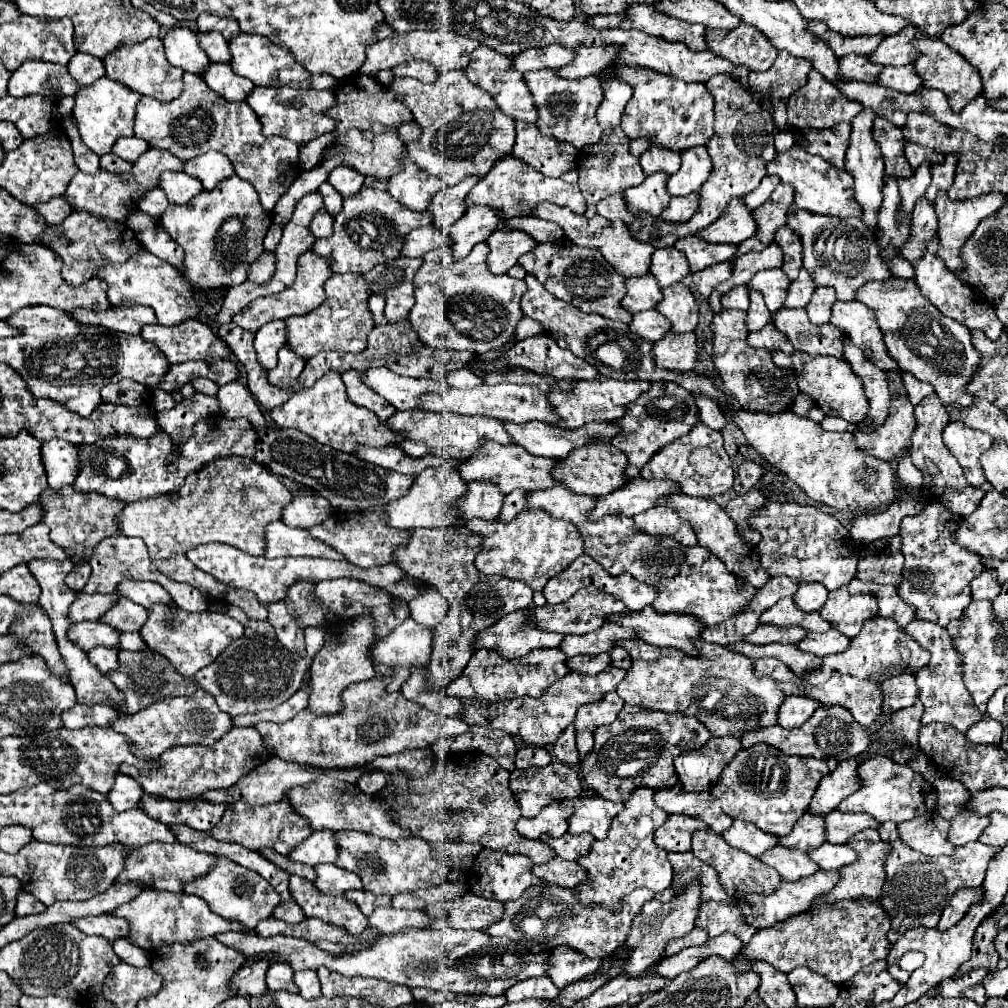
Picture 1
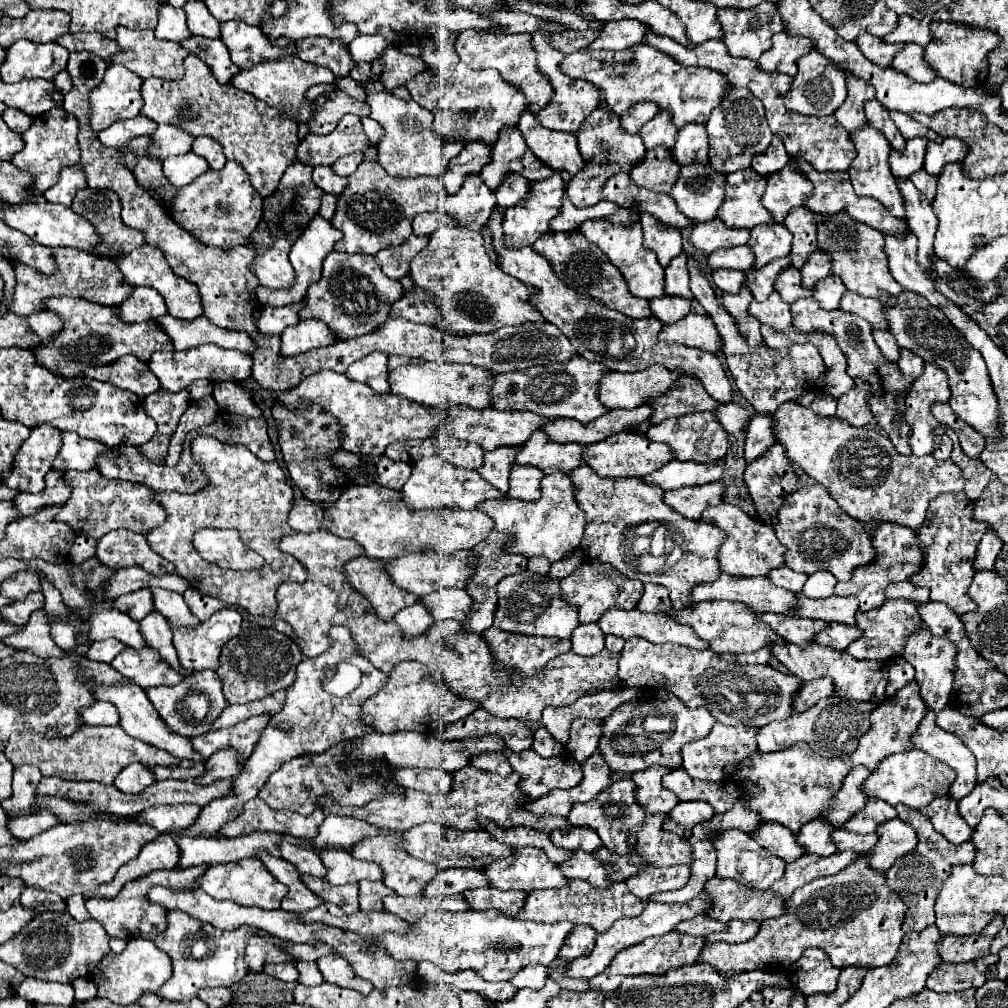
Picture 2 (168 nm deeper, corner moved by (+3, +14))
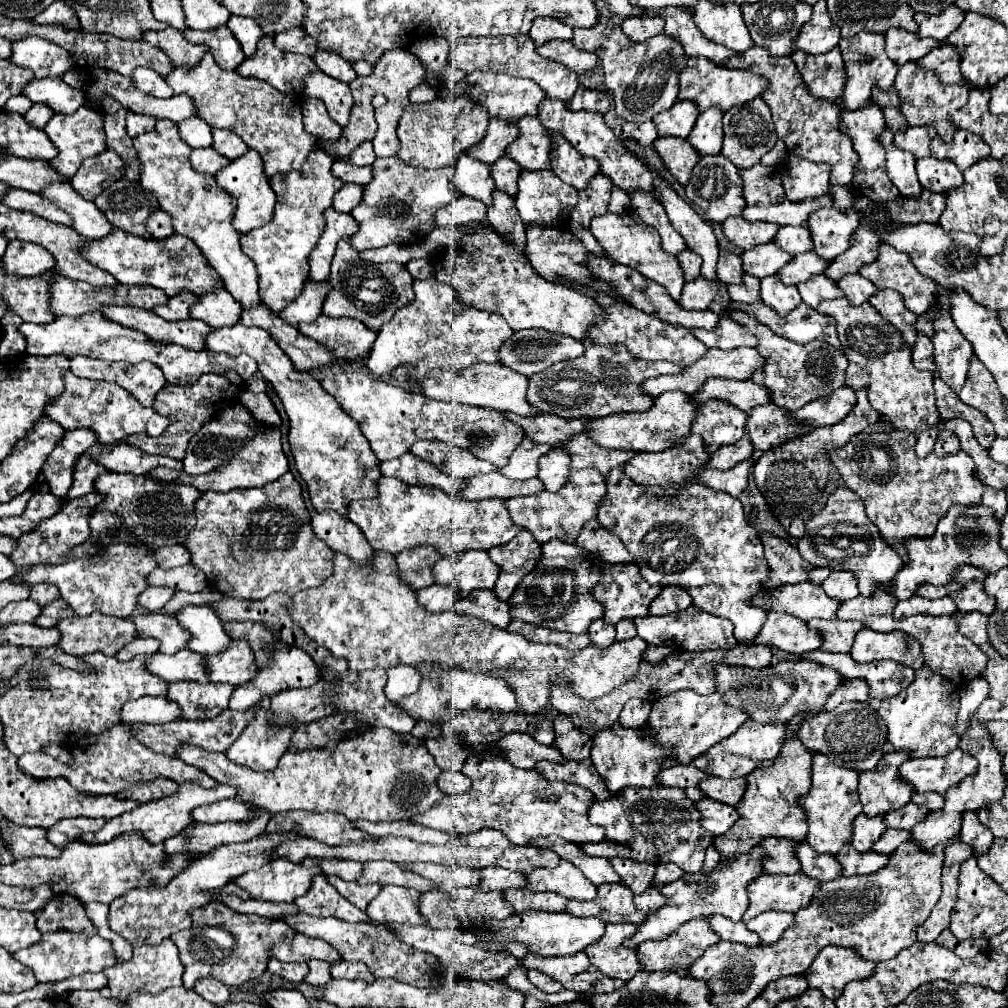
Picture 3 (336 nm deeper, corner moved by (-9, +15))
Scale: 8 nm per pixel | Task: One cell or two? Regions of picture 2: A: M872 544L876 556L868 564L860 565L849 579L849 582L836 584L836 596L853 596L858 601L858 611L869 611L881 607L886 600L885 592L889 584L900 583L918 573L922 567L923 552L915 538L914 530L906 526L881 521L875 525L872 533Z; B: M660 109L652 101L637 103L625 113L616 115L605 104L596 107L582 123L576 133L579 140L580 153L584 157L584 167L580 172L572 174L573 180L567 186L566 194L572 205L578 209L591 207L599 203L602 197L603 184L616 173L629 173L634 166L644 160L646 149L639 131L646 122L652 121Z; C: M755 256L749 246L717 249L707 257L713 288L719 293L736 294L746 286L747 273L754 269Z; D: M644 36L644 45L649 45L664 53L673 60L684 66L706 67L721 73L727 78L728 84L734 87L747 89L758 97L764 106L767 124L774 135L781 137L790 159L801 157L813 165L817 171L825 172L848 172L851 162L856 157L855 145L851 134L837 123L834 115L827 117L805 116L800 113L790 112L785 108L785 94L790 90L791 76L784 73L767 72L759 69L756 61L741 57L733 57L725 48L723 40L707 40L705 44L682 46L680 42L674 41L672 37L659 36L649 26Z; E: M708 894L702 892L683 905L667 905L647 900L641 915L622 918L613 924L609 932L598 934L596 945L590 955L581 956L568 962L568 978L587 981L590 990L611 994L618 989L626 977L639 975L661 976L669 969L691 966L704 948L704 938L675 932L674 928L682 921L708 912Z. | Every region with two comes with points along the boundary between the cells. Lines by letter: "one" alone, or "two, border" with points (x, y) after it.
A: one
B: two, border (620, 115), (620, 125), (627, 132), (638, 134)
C: two, border (711, 272), (716, 268), (735, 268), (746, 273)
D: one
E: two, border (674, 930), (663, 935), (650, 936), (623, 948), (602, 972), (587, 981)

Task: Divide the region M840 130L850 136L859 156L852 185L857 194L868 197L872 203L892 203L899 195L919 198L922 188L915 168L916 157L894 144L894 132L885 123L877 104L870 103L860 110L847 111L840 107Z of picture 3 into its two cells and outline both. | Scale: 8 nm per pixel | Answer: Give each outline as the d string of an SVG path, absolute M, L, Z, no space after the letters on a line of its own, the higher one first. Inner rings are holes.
M871 102L864 108L854 111L847 111L845 107L840 107L840 130L850 136L853 148L859 156L852 185L857 194L868 197L872 203L892 203L900 195L898 188L892 184L887 174L885 169L886 150L879 143L879 135L881 135L885 125L885 117L877 104Z
M889 125L879 135L879 143L885 148L885 169L892 184L898 188L900 195L912 199L919 198L922 188L915 168L916 157L905 150L900 150L894 144L894 132Z

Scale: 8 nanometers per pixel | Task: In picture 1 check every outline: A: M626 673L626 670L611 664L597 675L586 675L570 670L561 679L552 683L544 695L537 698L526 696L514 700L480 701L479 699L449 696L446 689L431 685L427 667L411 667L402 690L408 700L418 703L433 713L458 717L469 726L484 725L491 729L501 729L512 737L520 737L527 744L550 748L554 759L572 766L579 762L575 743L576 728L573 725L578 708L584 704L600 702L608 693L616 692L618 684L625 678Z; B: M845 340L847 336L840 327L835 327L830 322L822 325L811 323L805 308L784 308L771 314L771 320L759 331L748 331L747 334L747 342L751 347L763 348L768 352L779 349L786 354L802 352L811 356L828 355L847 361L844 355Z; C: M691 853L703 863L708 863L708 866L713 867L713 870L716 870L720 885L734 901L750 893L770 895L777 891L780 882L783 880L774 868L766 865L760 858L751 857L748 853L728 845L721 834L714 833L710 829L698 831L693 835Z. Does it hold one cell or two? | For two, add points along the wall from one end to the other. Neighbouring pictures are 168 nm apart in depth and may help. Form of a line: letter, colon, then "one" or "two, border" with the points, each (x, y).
A: two, border (572, 724), (569, 724), (555, 738), (550, 747)
B: two, border (771, 319), (787, 337), (795, 351)
C: one

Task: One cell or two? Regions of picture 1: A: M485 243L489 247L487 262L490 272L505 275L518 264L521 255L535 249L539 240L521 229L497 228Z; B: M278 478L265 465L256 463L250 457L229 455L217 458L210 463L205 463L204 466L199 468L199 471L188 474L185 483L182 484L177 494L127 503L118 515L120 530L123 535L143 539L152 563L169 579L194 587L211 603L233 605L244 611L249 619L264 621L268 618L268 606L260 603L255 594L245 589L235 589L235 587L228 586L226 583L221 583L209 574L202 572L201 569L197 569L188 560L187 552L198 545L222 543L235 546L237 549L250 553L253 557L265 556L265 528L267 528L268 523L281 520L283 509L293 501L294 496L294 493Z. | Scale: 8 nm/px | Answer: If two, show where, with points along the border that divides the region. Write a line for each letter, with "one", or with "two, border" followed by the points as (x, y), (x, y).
A: one
B: one

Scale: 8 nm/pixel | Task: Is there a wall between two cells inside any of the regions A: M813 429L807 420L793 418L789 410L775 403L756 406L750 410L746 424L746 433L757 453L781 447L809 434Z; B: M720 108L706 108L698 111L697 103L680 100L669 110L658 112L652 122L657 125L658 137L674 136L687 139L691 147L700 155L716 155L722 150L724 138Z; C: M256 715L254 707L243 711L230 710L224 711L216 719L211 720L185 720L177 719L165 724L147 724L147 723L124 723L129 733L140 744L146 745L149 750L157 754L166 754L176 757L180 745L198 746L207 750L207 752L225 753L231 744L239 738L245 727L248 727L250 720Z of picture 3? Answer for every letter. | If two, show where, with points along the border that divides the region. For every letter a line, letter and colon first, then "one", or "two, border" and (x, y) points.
A: one
B: two, border (700, 111), (693, 125), (687, 138)
C: one

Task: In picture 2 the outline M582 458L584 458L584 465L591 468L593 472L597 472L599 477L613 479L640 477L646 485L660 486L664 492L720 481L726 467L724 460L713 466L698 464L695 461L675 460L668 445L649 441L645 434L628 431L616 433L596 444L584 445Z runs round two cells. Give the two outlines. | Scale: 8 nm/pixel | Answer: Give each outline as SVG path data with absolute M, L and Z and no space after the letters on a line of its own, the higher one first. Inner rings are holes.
M626 431L609 436L608 439L599 441L596 444L584 445L582 458L584 458L584 465L591 468L593 472L597 472L599 477L616 479L643 478L643 476L660 469L665 463L672 461L674 455L669 450L668 445L649 441L649 439L646 439L645 434Z
M672 459L657 471L643 476L646 485L656 485L664 492L682 489L682 487L706 485L720 481L725 469L724 460L713 466L695 463L695 461L679 461Z

